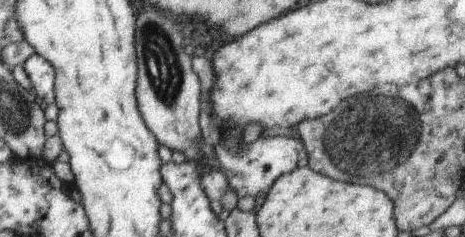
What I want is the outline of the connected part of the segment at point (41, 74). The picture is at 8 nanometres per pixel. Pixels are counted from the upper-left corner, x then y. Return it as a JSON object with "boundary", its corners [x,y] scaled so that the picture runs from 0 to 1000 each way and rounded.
{"boundary":[[[73,228],[69,245],[60,245],[52,262],[47,287],[60,312],[71,380],[77,380],[86,426],[99,435],[101,447],[116,439],[120,430],[120,397],[116,397],[120,295],[116,295],[116,278],[99,245]]]}

